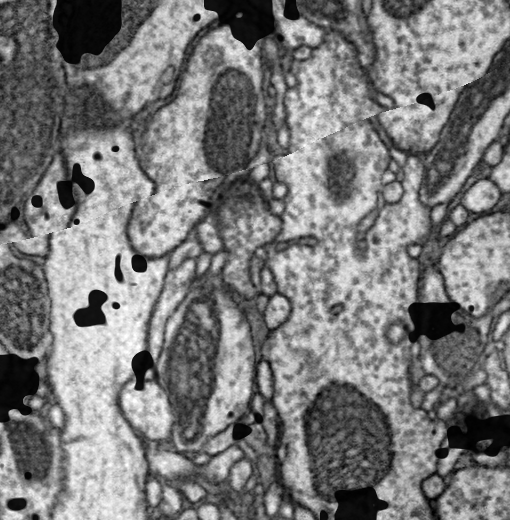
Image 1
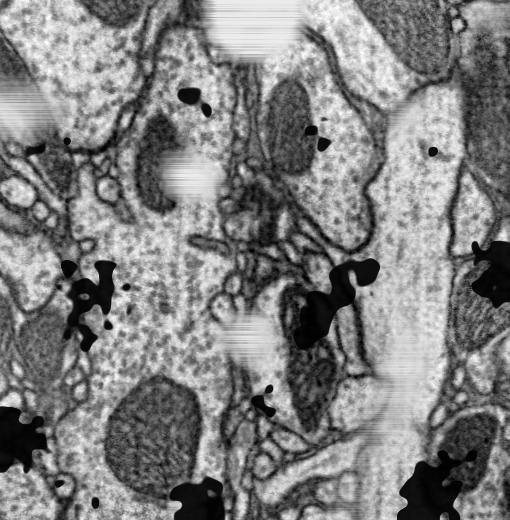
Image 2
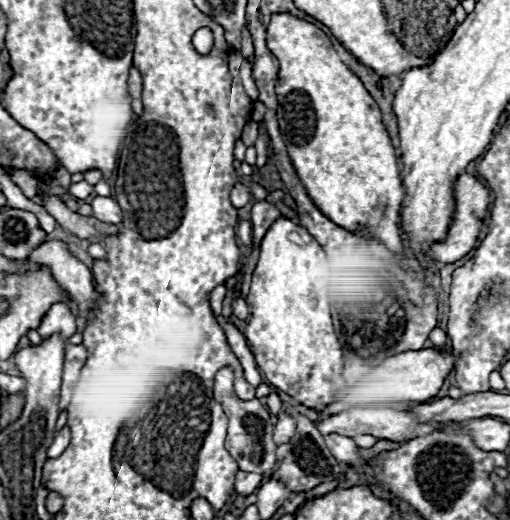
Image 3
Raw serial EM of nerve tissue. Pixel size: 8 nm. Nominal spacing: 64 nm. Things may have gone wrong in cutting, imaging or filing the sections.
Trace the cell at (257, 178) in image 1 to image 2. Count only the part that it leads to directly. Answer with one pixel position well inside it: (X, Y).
(247, 173)

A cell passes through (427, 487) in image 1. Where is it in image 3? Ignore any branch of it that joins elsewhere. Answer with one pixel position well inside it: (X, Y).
(54, 503)

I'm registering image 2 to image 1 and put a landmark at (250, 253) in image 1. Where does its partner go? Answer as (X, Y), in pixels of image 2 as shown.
(250, 249)

